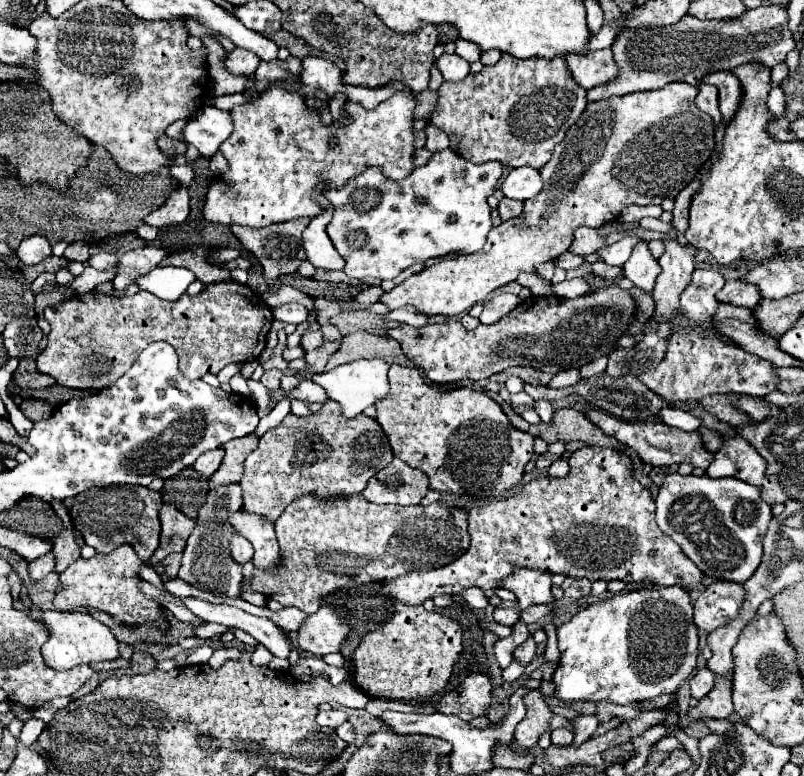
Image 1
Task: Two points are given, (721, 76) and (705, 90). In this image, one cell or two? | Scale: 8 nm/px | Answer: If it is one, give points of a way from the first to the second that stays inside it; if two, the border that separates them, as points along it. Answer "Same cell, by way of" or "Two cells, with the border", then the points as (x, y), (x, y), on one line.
Two cells, with the border (701, 83), (713, 85), (718, 90), (719, 108), (723, 117), (723, 123), (720, 126), (716, 127)

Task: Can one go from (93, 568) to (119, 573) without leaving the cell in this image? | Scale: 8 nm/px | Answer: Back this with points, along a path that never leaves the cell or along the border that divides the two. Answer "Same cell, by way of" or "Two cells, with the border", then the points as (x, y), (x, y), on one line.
Same cell, by way of (106, 568)

